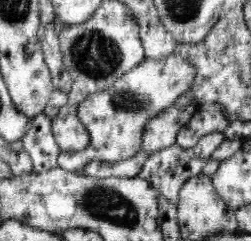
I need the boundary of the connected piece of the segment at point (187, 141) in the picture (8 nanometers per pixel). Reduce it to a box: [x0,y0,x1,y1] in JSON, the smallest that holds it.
[176,103,229,149]

